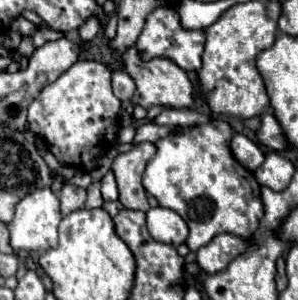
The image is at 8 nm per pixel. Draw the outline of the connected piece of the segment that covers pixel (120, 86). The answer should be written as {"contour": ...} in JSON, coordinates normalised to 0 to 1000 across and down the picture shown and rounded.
{"contour":[[[386,233],[372,273],[379,273],[379,307],[386,307],[386,320],[393,320],[406,340],[426,340],[426,333],[446,320],[446,307],[453,307],[453,273],[446,273],[446,260],[440,260],[426,240]]]}

